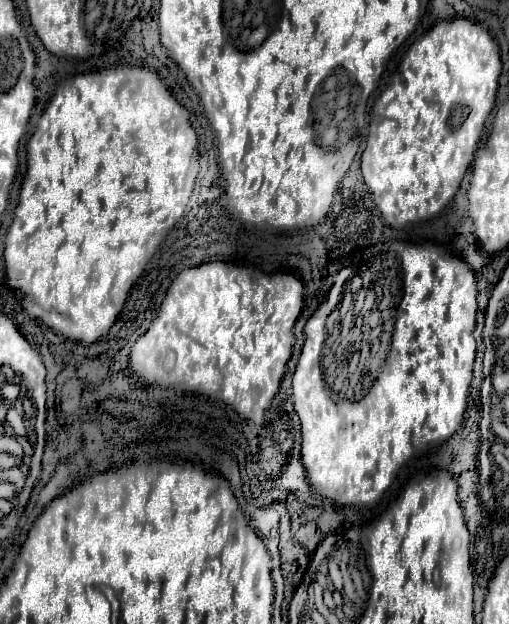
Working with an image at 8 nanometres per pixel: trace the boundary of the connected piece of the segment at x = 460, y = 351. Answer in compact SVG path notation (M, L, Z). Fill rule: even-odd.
M401 241L375 243L375 245L365 247L361 251L361 255L349 267L343 267L337 273L327 299L305 323L305 343L301 349L297 369L293 373L293 405L301 419L301 431L303 431L301 455L303 455L305 467L307 467L311 489L317 495L323 495L339 505L353 505L353 507L361 507L361 505L379 501L383 497L383 493L387 491L387 487L393 483L401 465L413 455L413 446L425 449L429 444L443 443L459 429L459 425L463 421L465 407L467 407L467 395L469 395L469 385L471 385L471 375L473 375L475 323L477 323L477 279L475 279L475 273L469 269L465 259L447 253L439 245L433 245L433 243L405 245Z

